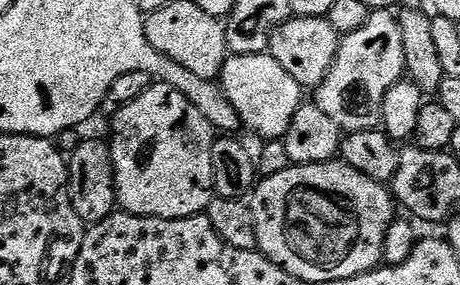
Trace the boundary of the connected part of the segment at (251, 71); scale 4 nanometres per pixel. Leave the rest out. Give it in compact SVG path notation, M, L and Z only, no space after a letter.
M271 53L232 54L224 62L218 79L224 85L224 94L236 114L260 137L260 140L280 140L294 120L294 112L302 105L302 87L272 58Z

